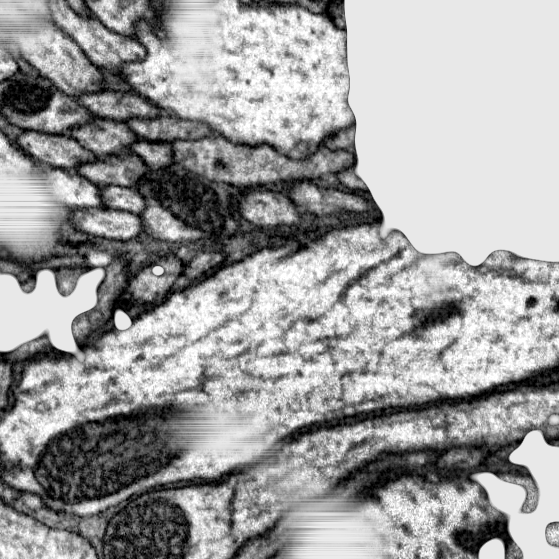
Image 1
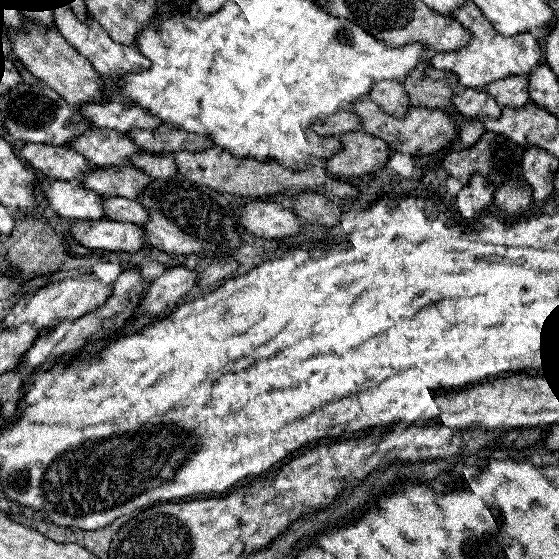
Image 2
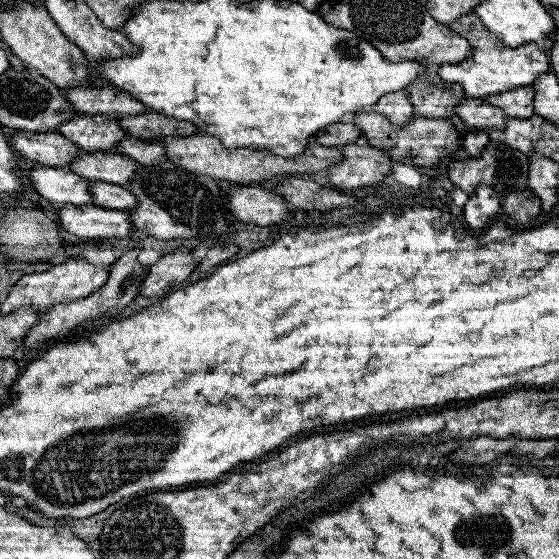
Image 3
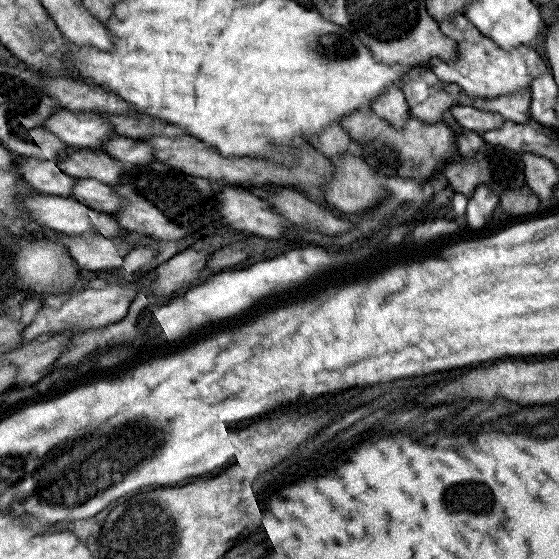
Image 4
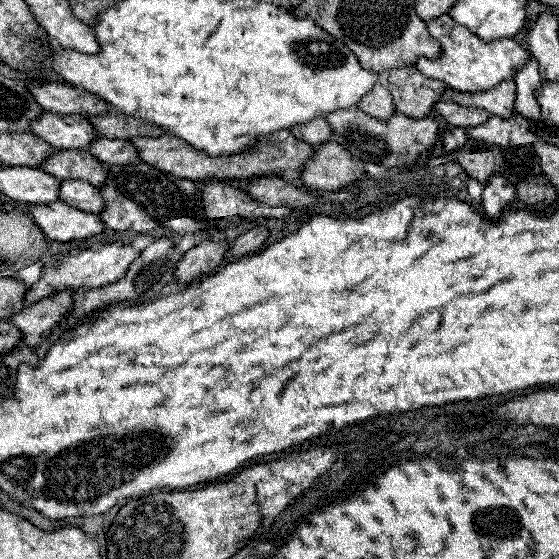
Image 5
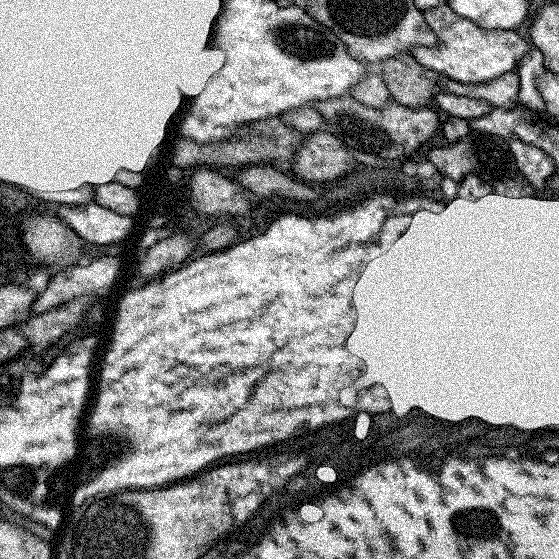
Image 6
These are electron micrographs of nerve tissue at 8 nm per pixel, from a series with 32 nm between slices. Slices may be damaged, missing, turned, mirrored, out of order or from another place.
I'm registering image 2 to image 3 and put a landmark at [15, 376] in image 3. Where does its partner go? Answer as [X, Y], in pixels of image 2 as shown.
[22, 389]

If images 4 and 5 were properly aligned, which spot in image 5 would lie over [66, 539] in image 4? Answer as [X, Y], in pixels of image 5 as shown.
[76, 533]

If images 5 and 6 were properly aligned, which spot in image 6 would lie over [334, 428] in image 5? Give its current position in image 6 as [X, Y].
[309, 429]

